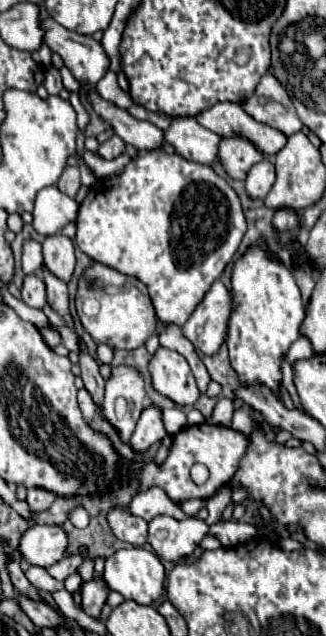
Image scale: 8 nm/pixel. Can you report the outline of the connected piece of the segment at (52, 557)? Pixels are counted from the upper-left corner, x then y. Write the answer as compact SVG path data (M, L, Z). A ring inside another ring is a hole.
M58 525L30 527L20 541L20 555L30 565L50 567L66 557L68 535Z

